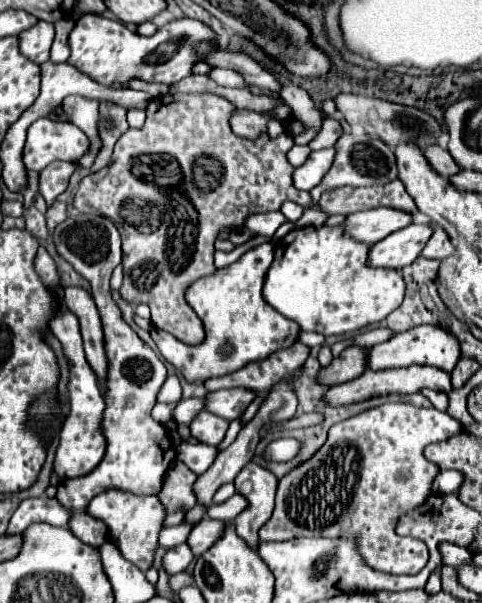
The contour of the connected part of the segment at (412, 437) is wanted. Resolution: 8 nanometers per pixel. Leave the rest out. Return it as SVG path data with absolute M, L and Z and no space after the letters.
M385 403L335 423L329 429L327 441L321 445L321 449L313 453L311 459L293 467L279 481L275 511L265 527L261 527L259 539L287 541L297 535L313 535L315 527L327 527L329 539L353 539L367 567L385 573L415 575L427 563L427 547L419 539L397 537L395 523L401 515L405 515L405 511L419 507L431 495L431 481L439 473L439 467L423 457L425 445L445 441L457 435L461 429L461 423L457 423L457 419L453 419L447 411L437 411L435 407L415 407L411 403Z

